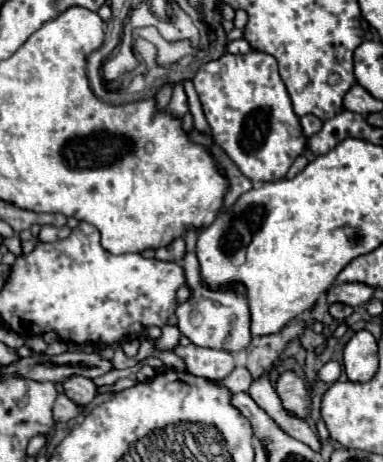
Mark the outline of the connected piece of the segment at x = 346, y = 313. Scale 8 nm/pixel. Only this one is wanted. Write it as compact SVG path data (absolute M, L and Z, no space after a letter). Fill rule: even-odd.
M331 304L329 306L329 312L331 312L331 316L333 318L337 318L337 320L345 320L345 318L349 318L351 314L353 314L353 308L351 306L347 306L347 304Z

